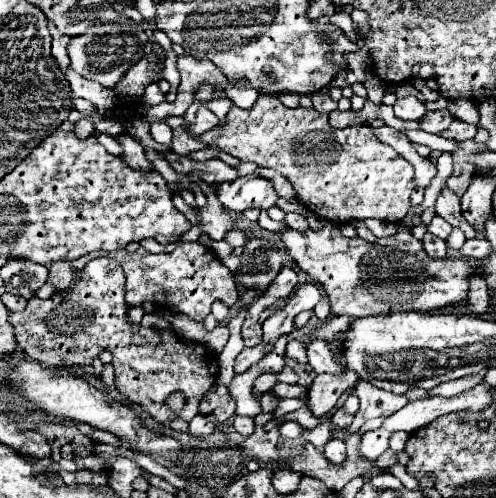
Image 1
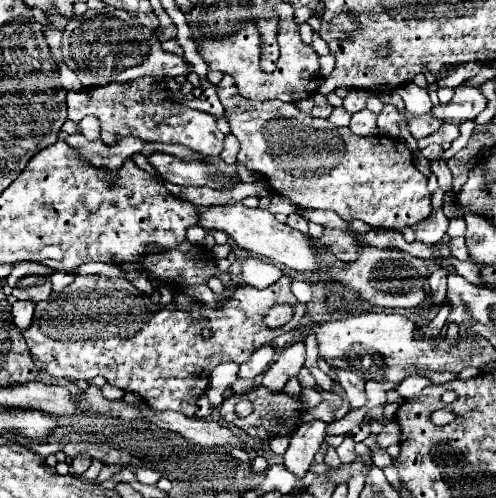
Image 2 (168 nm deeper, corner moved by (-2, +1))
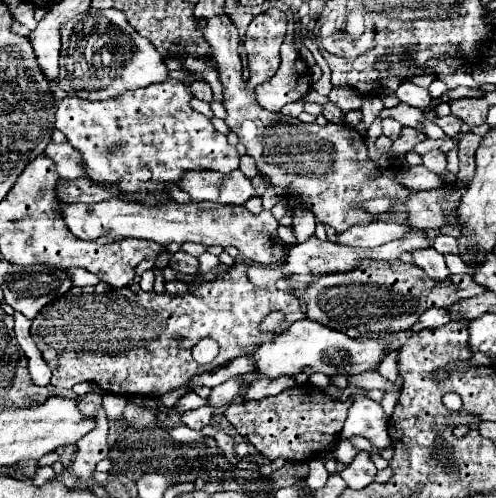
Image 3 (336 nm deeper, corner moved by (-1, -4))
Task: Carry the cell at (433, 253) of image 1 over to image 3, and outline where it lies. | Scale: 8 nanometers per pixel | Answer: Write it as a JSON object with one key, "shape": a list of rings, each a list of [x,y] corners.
{"shape":[[[432,307],[419,317],[419,320],[411,327],[411,330],[419,332],[426,328],[440,327],[448,322],[450,322],[450,317],[446,309]]]}

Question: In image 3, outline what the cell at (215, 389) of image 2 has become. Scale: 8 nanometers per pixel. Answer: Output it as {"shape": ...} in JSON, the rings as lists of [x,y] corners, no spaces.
{"shape":[[[201,407],[201,411],[185,411],[181,415],[181,423],[187,425],[187,427],[191,427],[191,429],[195,429],[195,431],[199,431],[205,425],[209,425],[213,413],[215,413],[213,407]]]}

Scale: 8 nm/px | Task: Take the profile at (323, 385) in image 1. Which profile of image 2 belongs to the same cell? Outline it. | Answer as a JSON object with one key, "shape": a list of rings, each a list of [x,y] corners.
{"shape":[[[312,420],[306,424],[300,424],[296,428],[296,432],[292,434],[290,446],[284,454],[284,466],[296,474],[296,476],[304,476],[310,470],[310,464],[314,460],[314,454],[318,452],[322,440],[324,440],[324,430],[326,430],[326,422],[322,420]]]}

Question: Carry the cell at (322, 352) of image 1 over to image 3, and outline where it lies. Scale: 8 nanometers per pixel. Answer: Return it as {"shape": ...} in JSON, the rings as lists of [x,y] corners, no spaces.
{"shape":[[[353,395],[353,405],[341,431],[343,439],[353,435],[367,437],[377,449],[391,445],[391,439],[387,435],[387,415],[379,403],[371,401],[365,395]]]}

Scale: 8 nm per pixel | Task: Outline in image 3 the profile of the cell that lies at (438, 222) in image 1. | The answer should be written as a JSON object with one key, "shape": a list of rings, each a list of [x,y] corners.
{"shape":[[[369,223],[361,227],[351,227],[337,235],[335,243],[353,245],[353,247],[379,247],[391,239],[403,237],[413,231],[411,227],[403,227],[399,223]]]}

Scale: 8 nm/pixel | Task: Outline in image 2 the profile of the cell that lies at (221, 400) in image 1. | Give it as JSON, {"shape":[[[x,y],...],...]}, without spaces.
{"shape":[[[272,392],[272,396],[256,396],[252,400],[252,414],[240,418],[236,414],[236,404],[246,398],[246,394],[234,394],[224,398],[218,412],[226,424],[234,424],[252,438],[266,438],[278,434],[292,434],[296,430],[302,404],[286,396],[284,392]]]}

